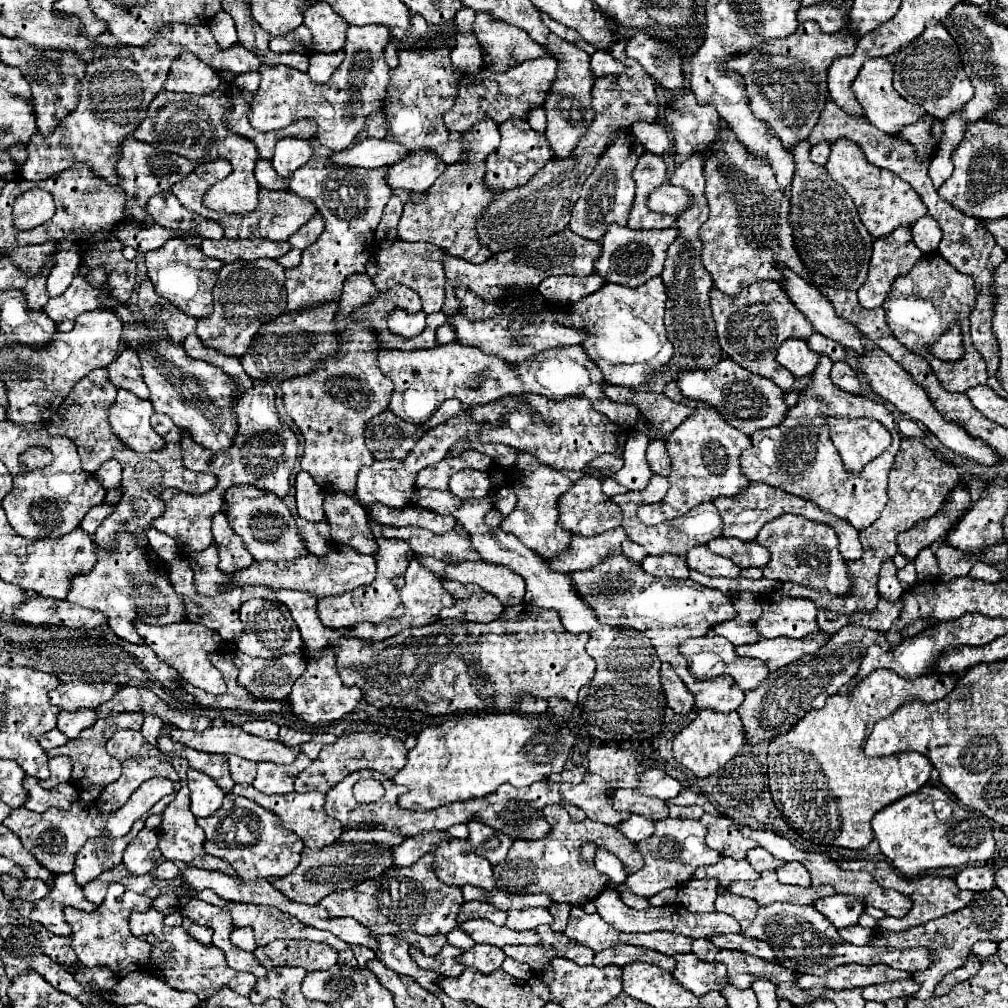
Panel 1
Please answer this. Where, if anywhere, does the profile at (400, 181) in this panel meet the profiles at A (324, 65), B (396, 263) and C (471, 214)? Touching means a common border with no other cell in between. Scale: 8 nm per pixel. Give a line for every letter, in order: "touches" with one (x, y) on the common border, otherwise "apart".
A: apart
B: apart
C: touches (436, 179)

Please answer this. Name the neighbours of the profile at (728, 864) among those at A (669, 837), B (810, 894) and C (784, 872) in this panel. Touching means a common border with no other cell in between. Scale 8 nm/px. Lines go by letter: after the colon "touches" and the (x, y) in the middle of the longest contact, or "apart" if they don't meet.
A: touches (704, 865)
B: touches (744, 880)
C: apart

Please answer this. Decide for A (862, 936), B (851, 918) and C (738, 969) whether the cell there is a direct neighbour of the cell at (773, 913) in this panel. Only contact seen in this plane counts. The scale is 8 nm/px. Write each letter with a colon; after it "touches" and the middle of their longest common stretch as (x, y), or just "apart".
A: touches (848, 942)
B: touches (825, 917)
C: touches (786, 967)

